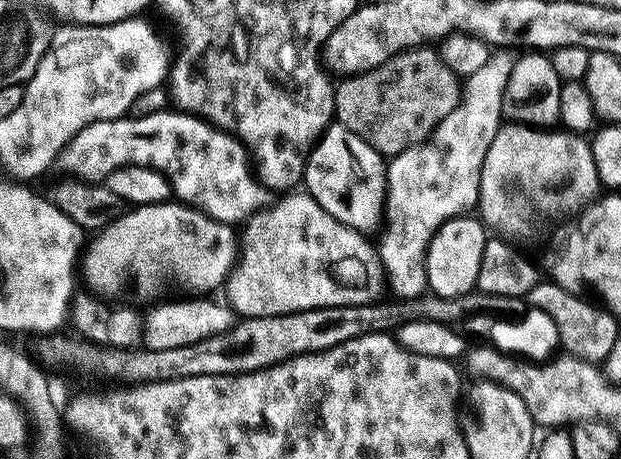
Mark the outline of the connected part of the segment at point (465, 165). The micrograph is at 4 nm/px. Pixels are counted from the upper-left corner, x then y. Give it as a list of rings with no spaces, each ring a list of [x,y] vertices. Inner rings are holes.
[[[498,49],[493,52],[488,61],[488,65],[483,65],[480,69],[476,69],[476,73],[465,76],[464,90],[462,93],[462,102],[460,106],[452,113],[448,113],[448,117],[444,117],[444,121],[435,129],[431,138],[426,142],[419,144],[417,147],[410,147],[404,153],[393,156],[389,160],[386,169],[386,200],[384,202],[384,222],[381,224],[380,232],[382,236],[376,242],[376,254],[378,262],[382,264],[385,282],[390,285],[402,299],[414,299],[421,291],[427,290],[426,285],[426,250],[432,241],[432,237],[440,229],[440,225],[444,225],[450,219],[456,219],[459,215],[473,212],[473,207],[477,205],[478,199],[482,195],[482,186],[480,185],[480,177],[482,176],[482,166],[484,165],[484,157],[488,154],[488,145],[492,145],[492,137],[496,137],[499,127],[503,126],[504,116],[502,114],[502,98],[504,97],[504,89],[508,85],[508,77],[514,68],[515,56],[509,50]]]

